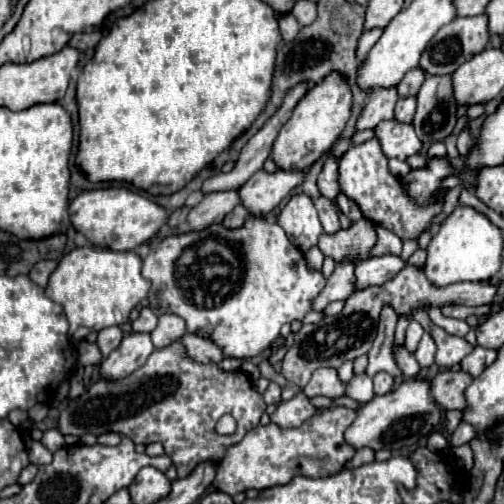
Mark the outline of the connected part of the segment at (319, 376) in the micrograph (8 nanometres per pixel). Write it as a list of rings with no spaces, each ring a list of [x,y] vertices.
[[[318,369],[314,371],[310,383],[302,389],[308,397],[316,397],[316,395],[324,395],[330,399],[338,399],[344,395],[344,387],[346,383],[342,383],[336,375],[336,369]]]

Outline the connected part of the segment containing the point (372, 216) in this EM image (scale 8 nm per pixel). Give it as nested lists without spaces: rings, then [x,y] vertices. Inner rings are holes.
[[[370,139],[362,145],[352,145],[338,161],[338,171],[340,189],[360,205],[364,217],[388,231],[394,231],[400,239],[416,239],[430,225],[432,217],[442,211],[442,201],[422,209],[404,193],[400,179],[388,171],[388,157],[382,155],[378,139]]]

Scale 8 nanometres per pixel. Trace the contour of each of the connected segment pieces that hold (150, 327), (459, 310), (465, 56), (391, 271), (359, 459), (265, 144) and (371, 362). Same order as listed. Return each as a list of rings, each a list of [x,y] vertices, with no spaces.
[[[144,307],[140,311],[140,317],[136,321],[132,321],[132,329],[136,333],[152,333],[156,325],[158,325],[158,317],[152,313],[150,307]]]
[[[480,305],[480,307],[444,307],[442,313],[446,317],[454,317],[454,319],[466,319],[468,315],[484,315],[484,313],[490,313],[490,305]]]
[[[486,15],[476,17],[456,17],[448,25],[444,25],[428,43],[420,57],[420,69],[426,75],[452,75],[464,61],[468,61],[472,55],[480,53],[490,39],[488,33],[488,19]]]
[[[382,255],[374,259],[366,259],[366,263],[358,263],[354,269],[354,289],[366,289],[374,285],[382,285],[390,281],[398,271],[402,271],[406,263],[394,255]]]
[[[364,447],[364,449],[358,449],[350,461],[346,461],[344,469],[354,469],[354,467],[360,467],[360,465],[372,463],[372,461],[374,461],[374,451],[370,451],[368,447]]]
[[[300,81],[298,85],[294,85],[294,87],[290,87],[288,91],[286,91],[286,95],[284,95],[284,101],[282,101],[282,107],[264,123],[264,127],[244,145],[244,149],[240,151],[240,157],[238,157],[238,161],[236,161],[236,165],[234,165],[234,169],[232,171],[228,171],[228,173],[218,173],[218,175],[214,175],[214,177],[210,177],[210,179],[206,179],[204,181],[204,185],[202,185],[202,193],[206,195],[206,193],[216,193],[216,191],[232,191],[232,189],[240,189],[258,169],[262,169],[262,165],[264,165],[264,161],[268,159],[268,155],[270,155],[270,149],[272,149],[272,143],[274,143],[274,139],[276,139],[276,135],[278,135],[278,131],[282,129],[282,125],[290,119],[290,115],[292,115],[292,111],[294,111],[294,107],[298,105],[298,101],[308,93],[308,89],[310,89],[312,85],[308,83],[308,81]]]
[[[384,307],[382,315],[380,315],[380,325],[378,325],[378,335],[374,339],[372,349],[368,351],[368,367],[366,367],[366,375],[374,377],[380,371],[386,371],[390,375],[400,375],[400,369],[394,361],[392,355],[392,343],[394,343],[394,327],[396,327],[398,315],[394,313],[392,307]]]

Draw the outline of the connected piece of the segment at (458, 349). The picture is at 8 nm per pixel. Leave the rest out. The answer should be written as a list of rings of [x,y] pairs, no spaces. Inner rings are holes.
[[[420,309],[414,311],[414,319],[420,321],[424,329],[426,329],[426,323],[428,323],[428,331],[430,331],[434,343],[436,343],[436,355],[434,355],[436,365],[452,367],[452,365],[460,363],[472,351],[472,345],[466,339],[450,335],[444,329],[436,327],[434,323],[430,323],[430,319],[426,319],[426,315]]]

